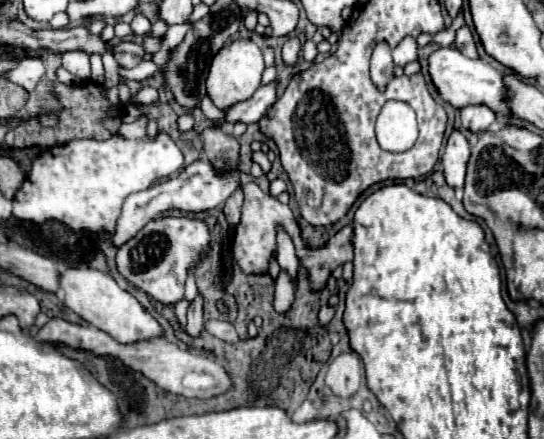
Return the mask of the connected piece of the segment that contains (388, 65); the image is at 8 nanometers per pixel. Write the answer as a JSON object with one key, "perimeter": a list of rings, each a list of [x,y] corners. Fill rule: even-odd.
{"perimeter":[[[382,41],[374,47],[372,53],[372,63],[370,63],[370,73],[372,73],[372,81],[384,89],[386,83],[394,77],[394,61],[392,61],[392,47]]]}

